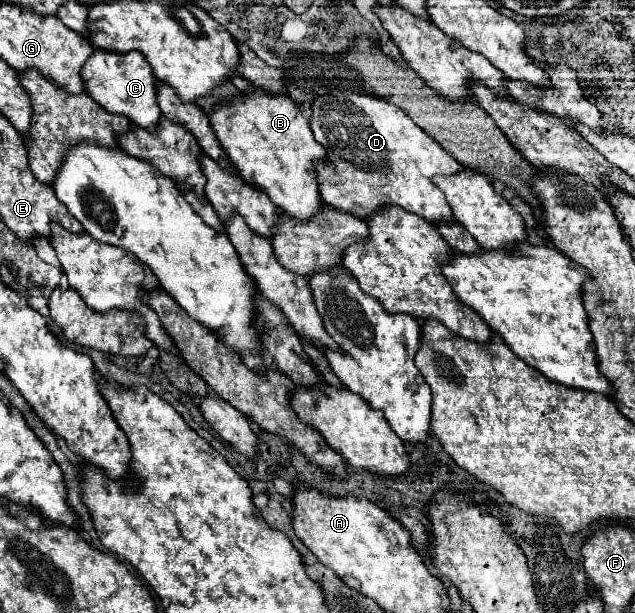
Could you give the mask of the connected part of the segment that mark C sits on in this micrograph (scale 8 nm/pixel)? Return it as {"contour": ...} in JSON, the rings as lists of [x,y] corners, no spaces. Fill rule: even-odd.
{"contour":[[[96,49],[94,55],[86,61],[82,69],[82,77],[86,83],[86,91],[98,105],[102,105],[108,113],[124,115],[132,123],[142,129],[156,131],[162,111],[156,103],[156,77],[150,63],[140,55],[140,51],[130,51],[126,55],[118,55],[112,51]]]}

